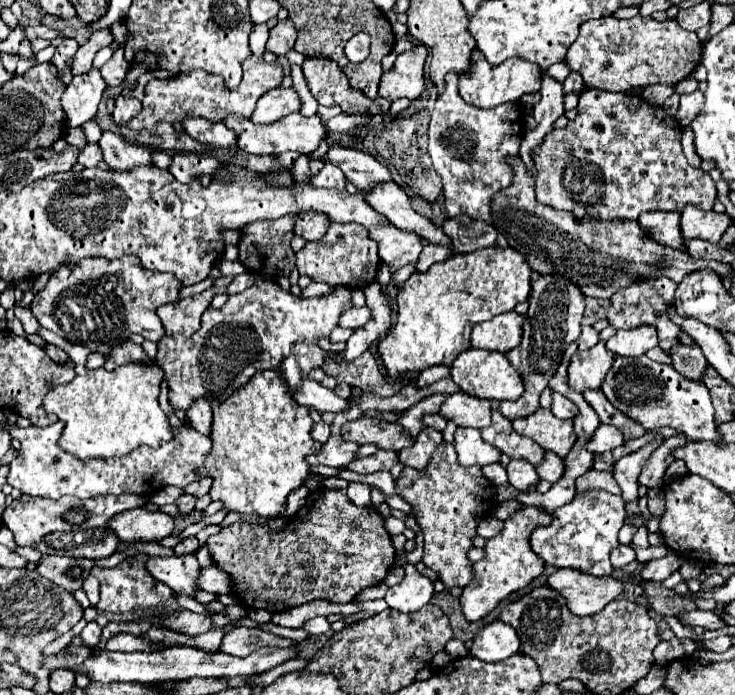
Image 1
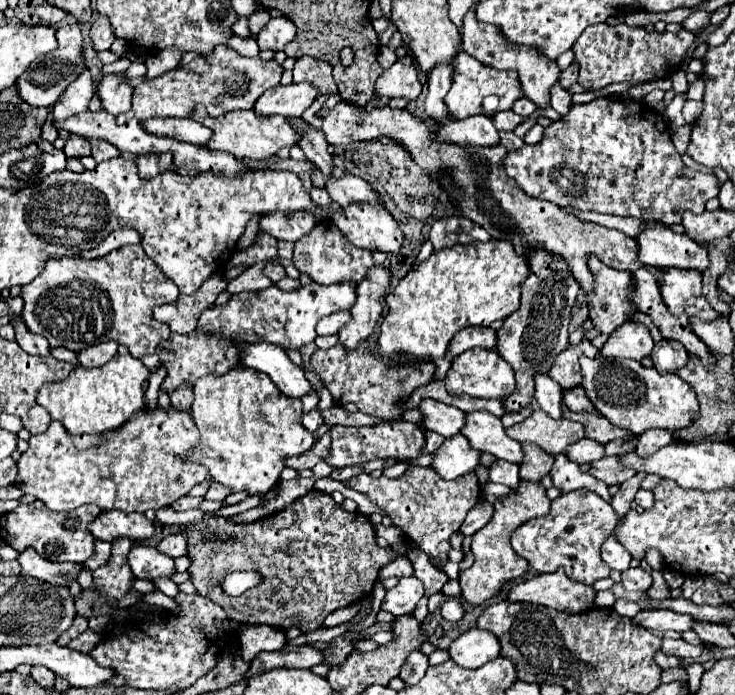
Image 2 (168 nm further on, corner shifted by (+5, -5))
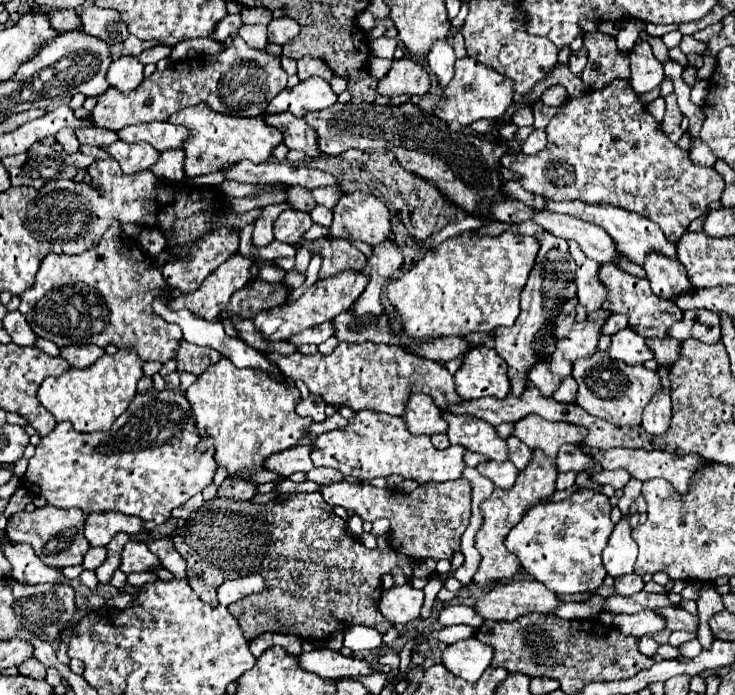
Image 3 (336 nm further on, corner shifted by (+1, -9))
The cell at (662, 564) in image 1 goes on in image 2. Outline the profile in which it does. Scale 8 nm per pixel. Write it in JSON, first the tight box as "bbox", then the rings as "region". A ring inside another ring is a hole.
{"bbox":[621,567,651,593],"region":[[[631,567],[621,573],[621,585],[625,587],[625,591],[645,593],[651,587],[651,575],[647,571],[643,571],[641,567],[635,567],[635,569]]]}

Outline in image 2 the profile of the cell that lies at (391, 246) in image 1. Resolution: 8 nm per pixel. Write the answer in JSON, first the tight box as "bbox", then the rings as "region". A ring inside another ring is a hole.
{"bbox":[329,203,403,255],"region":[[[353,203],[353,207],[343,207],[341,215],[329,219],[353,245],[397,255],[403,245],[403,233],[399,223],[381,205]]]}

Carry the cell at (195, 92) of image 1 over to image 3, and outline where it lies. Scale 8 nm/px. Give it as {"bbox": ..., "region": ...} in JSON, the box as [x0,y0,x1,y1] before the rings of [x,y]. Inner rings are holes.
{"bbox":[91,37,287,131],"region":[[[235,37],[223,53],[175,61],[163,73],[153,73],[147,77],[141,87],[129,95],[121,95],[113,89],[105,91],[91,115],[99,127],[111,131],[119,131],[121,127],[135,123],[167,121],[173,113],[199,103],[205,103],[215,113],[223,115],[257,117],[265,113],[265,107],[279,91],[285,89],[285,85],[287,73],[283,71],[277,57],[271,57],[267,51],[257,51],[249,47],[241,37]]]}

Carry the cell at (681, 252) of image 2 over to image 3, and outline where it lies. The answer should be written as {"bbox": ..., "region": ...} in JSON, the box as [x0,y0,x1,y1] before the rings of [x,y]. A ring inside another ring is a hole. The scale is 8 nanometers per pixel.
{"bbox":[547,201,677,265],"region":[[[547,201],[547,209],[549,211],[557,211],[557,213],[565,213],[565,215],[573,215],[577,219],[583,219],[583,221],[589,221],[589,223],[595,223],[599,227],[603,227],[609,237],[615,241],[617,245],[617,251],[623,253],[625,257],[629,257],[633,263],[637,265],[643,265],[645,257],[649,253],[661,253],[669,259],[677,259],[677,245],[667,241],[667,237],[663,235],[663,231],[649,219],[637,215],[637,213],[631,213],[631,211],[625,211],[625,209],[617,209],[617,207],[599,207],[599,205],[587,205],[587,203],[581,203],[581,201],[565,201],[565,203],[555,203],[555,201]]]}

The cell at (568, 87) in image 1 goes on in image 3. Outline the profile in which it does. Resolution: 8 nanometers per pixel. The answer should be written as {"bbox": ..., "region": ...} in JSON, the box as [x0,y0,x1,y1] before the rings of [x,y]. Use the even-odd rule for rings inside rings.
{"bbox":[569,49,587,77],"region":[[[581,49],[579,53],[573,53],[571,59],[569,59],[569,69],[571,69],[571,73],[579,77],[581,71],[583,71],[583,67],[585,67],[585,63],[587,63],[587,53],[585,53],[585,49]]]}

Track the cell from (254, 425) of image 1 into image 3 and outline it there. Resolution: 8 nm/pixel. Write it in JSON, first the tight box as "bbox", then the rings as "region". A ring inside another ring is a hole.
{"bbox":[185,357,313,479],"region":[[[225,357],[199,375],[197,381],[189,385],[185,397],[191,403],[197,433],[201,435],[199,451],[213,445],[215,461],[227,469],[229,477],[243,479],[245,473],[263,471],[267,457],[295,447],[313,423],[295,413],[301,395],[293,383],[281,385],[271,375],[265,375],[265,371],[233,367]]]}

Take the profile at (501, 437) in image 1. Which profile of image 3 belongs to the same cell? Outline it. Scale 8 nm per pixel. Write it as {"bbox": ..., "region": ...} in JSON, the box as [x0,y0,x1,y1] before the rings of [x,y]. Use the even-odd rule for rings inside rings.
{"bbox":[445,413,509,461],"region":[[[445,413],[445,421],[449,423],[449,439],[451,443],[463,445],[467,451],[475,451],[493,461],[507,461],[509,447],[507,441],[501,439],[493,425],[485,423],[473,415],[453,415]]]}

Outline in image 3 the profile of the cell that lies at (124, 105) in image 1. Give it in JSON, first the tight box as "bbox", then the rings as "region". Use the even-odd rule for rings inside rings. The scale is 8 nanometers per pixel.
{"bbox":[107,57,143,93],"region":[[[123,57],[109,65],[109,71],[107,71],[109,87],[121,93],[129,93],[137,89],[141,81],[143,81],[143,65],[135,57]]]}

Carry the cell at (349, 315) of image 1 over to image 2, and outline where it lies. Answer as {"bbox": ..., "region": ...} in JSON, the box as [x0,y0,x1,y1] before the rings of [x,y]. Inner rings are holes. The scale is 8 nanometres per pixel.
{"bbox":[317,311,349,335],"region":[[[339,311],[339,313],[333,313],[325,319],[321,319],[317,323],[317,335],[333,335],[333,333],[339,333],[339,329],[349,321],[349,311]]]}

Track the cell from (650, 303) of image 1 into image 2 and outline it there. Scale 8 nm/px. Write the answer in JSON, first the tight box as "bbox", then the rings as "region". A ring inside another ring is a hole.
{"bbox":[587,257,635,335],"region":[[[597,257],[587,259],[593,271],[593,293],[587,293],[589,319],[595,329],[609,335],[635,313],[631,305],[631,273],[605,267]]]}

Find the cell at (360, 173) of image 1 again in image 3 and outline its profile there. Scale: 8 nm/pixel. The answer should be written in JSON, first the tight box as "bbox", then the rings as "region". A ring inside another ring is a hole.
{"bbox":[265,113,321,159],"region":[[[281,113],[281,115],[265,115],[265,121],[283,133],[285,137],[283,143],[289,149],[299,149],[311,159],[321,157],[319,143],[317,143],[317,131],[313,131],[313,127],[309,127],[303,119],[291,113]]]}

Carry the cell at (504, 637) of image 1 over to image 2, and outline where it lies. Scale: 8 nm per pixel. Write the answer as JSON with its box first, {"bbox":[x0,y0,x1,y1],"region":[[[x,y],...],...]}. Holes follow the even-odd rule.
{"bbox":[449,627,501,669],"region":[[[477,627],[459,635],[449,647],[449,659],[467,669],[477,669],[483,663],[497,659],[501,645],[495,635],[489,631],[481,631]]]}

